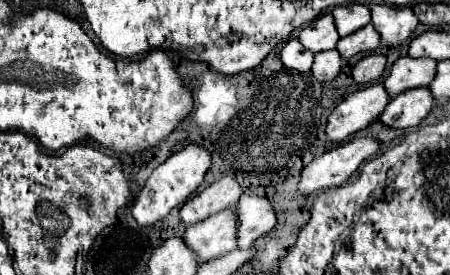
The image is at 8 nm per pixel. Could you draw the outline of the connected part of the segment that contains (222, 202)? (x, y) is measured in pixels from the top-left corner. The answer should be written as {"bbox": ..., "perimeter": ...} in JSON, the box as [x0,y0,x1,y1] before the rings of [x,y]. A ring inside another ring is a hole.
{"bbox":[180,178,242,226],"perimeter":[[[222,178],[214,184],[206,186],[202,192],[194,194],[182,208],[180,218],[186,226],[192,226],[196,222],[206,220],[208,216],[226,210],[228,206],[234,206],[242,194],[240,184],[234,178]]]}

